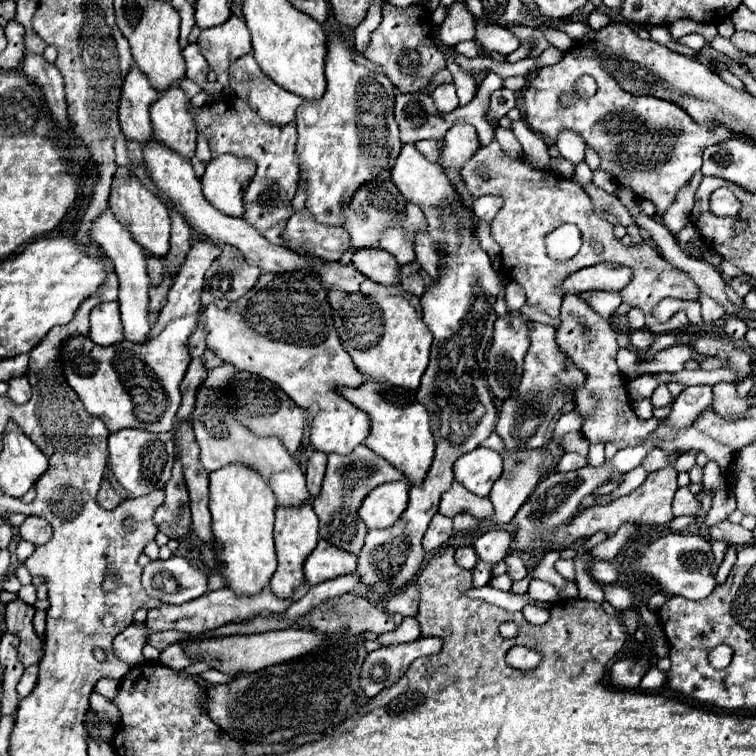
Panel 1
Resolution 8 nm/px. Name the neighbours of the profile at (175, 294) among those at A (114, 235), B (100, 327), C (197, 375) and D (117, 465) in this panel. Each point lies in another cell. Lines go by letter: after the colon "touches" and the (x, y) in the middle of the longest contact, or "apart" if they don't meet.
A: touches (135, 342)
B: touches (103, 345)
C: touches (180, 390)
D: touches (140, 429)

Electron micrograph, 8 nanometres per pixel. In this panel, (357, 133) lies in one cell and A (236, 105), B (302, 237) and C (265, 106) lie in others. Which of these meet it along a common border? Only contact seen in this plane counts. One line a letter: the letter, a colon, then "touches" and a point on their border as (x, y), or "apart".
A: touches (295, 147)
B: touches (320, 222)
C: touches (296, 110)

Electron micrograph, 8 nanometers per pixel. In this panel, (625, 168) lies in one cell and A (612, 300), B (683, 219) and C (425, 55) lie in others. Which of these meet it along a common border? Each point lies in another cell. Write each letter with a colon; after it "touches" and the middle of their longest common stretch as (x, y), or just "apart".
A: apart
B: touches (678, 192)
C: apart

